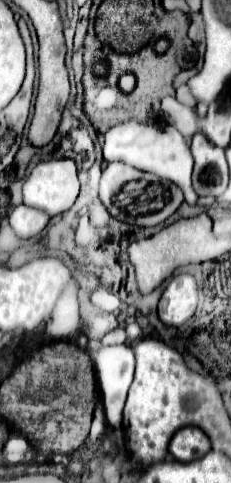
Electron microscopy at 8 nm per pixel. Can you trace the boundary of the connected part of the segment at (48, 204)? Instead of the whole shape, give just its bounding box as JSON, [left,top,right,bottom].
[24,158,80,216]

